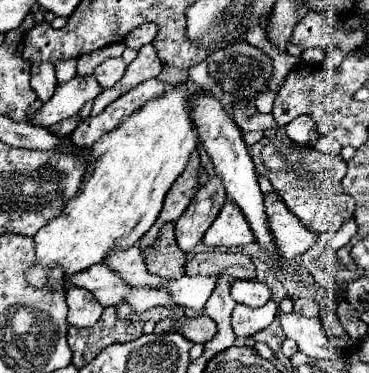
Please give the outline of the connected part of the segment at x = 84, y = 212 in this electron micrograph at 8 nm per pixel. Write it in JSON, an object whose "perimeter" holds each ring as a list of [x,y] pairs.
{"perimeter":[[[191,80],[177,84],[173,92],[163,94],[157,100],[149,100],[141,110],[137,110],[131,118],[127,118],[119,128],[107,132],[99,142],[91,146],[91,162],[87,166],[87,174],[81,182],[79,192],[75,198],[67,202],[63,208],[61,216],[45,224],[35,236],[35,266],[31,266],[25,276],[27,282],[33,288],[53,288],[51,284],[51,270],[61,268],[63,280],[71,278],[77,272],[83,272],[91,268],[93,264],[105,262],[107,254],[111,250],[125,250],[135,244],[139,244],[141,236],[153,226],[157,220],[161,208],[163,208],[163,198],[175,178],[185,170],[189,154],[195,150],[197,144],[197,132],[195,126],[189,118],[189,98],[193,92],[201,92]]]}

